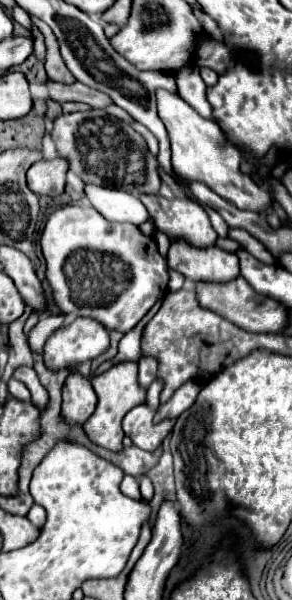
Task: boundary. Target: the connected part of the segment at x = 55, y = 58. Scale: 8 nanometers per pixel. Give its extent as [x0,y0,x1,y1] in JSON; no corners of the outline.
[31,16,76,84]

